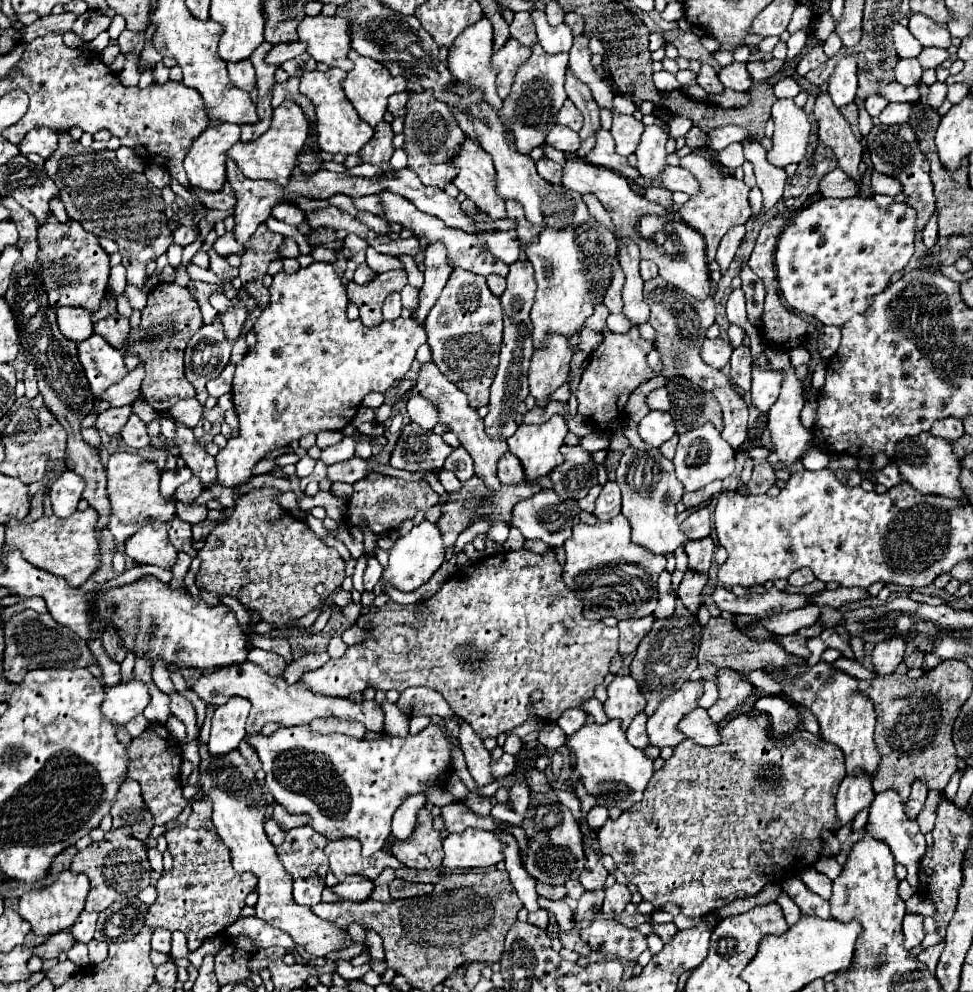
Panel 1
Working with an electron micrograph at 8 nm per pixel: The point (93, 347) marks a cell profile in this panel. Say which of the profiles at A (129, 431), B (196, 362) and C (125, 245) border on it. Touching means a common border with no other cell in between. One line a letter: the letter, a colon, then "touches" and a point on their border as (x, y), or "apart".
A: apart
B: apart
C: apart

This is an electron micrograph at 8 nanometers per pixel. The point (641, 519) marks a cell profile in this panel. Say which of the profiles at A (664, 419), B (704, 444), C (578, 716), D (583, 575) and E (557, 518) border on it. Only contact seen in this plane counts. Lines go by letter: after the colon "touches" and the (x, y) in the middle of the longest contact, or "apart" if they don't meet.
A: touches (644, 441)
B: touches (676, 478)
C: apart
D: touches (638, 543)
E: apart

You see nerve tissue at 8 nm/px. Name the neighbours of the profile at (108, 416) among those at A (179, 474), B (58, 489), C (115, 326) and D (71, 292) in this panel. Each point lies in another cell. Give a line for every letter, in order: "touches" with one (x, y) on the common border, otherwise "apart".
A: apart
B: apart
C: apart
D: apart

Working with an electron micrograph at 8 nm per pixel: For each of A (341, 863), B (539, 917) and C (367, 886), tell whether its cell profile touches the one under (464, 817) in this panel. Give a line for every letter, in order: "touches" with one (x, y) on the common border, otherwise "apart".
A: apart
B: apart
C: apart

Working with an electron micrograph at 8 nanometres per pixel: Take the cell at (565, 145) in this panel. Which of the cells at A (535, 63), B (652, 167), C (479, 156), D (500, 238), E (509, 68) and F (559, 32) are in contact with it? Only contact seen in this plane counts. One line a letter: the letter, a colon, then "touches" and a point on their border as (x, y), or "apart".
A: touches (548, 133)
B: apart
C: apart
D: apart
E: apart
F: apart

